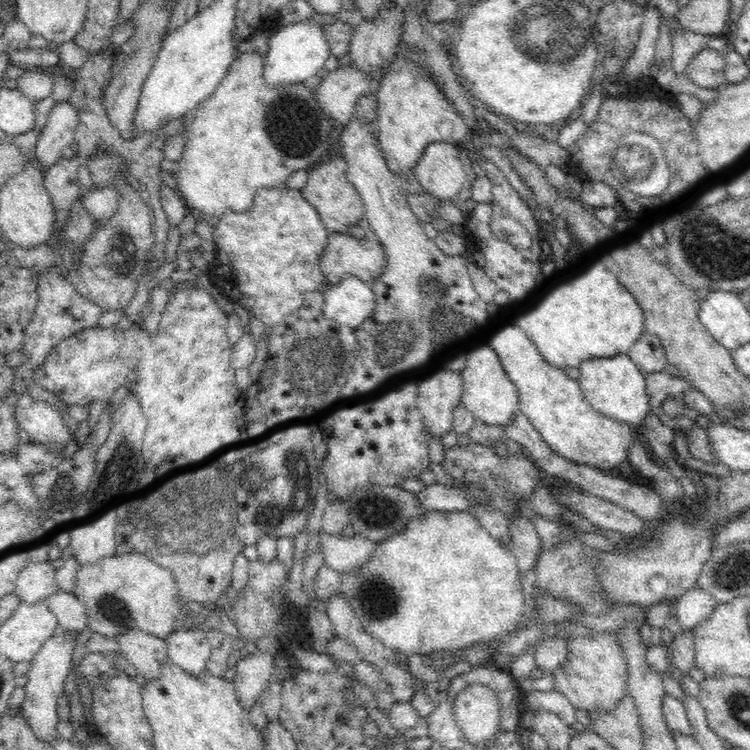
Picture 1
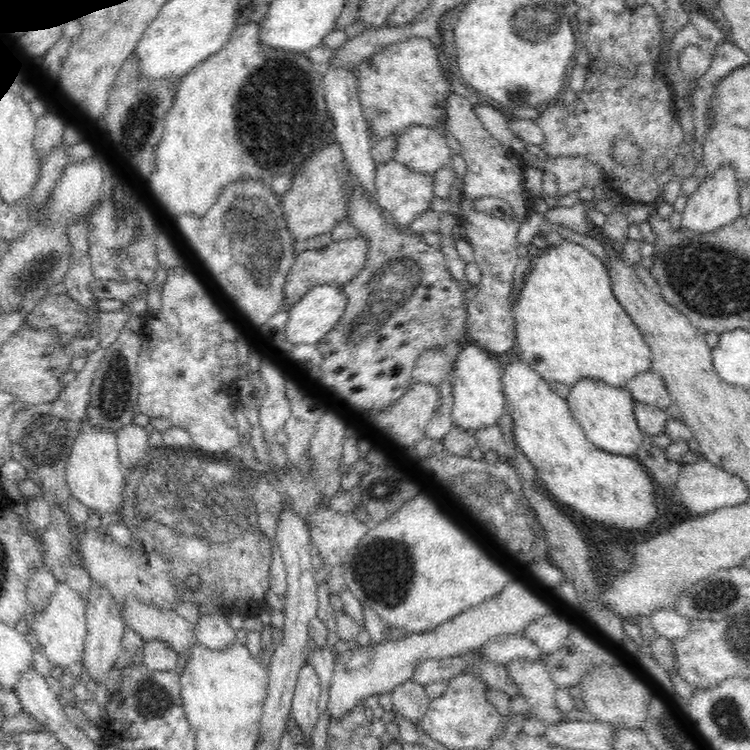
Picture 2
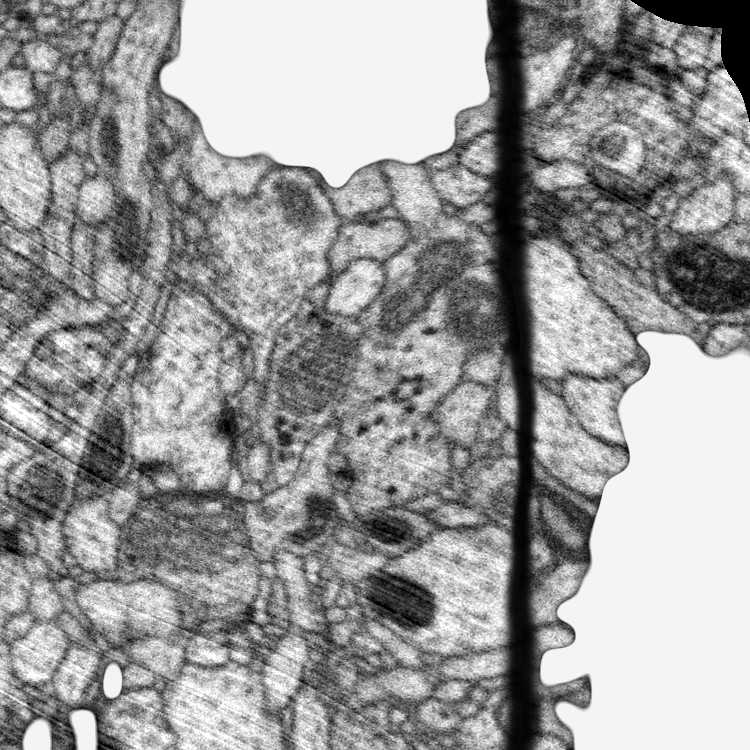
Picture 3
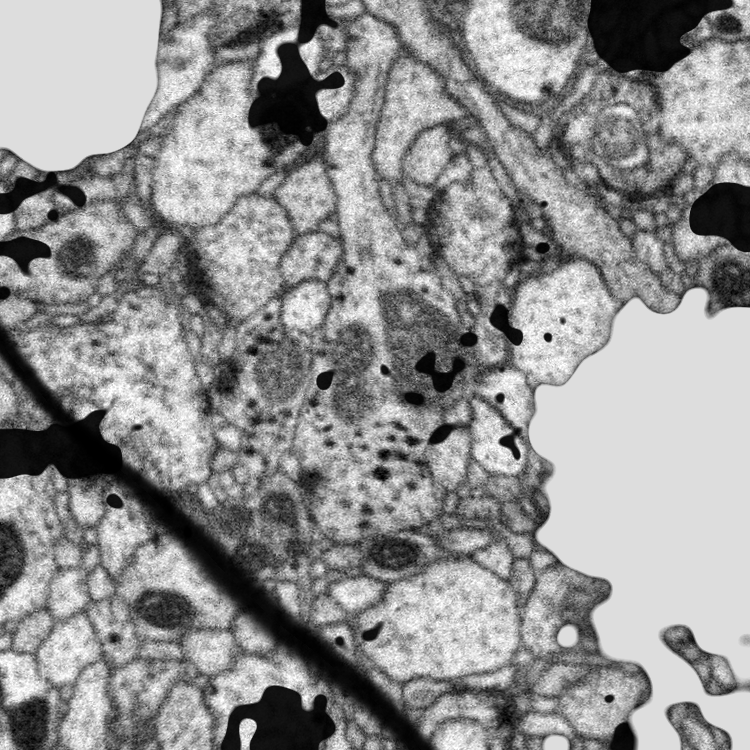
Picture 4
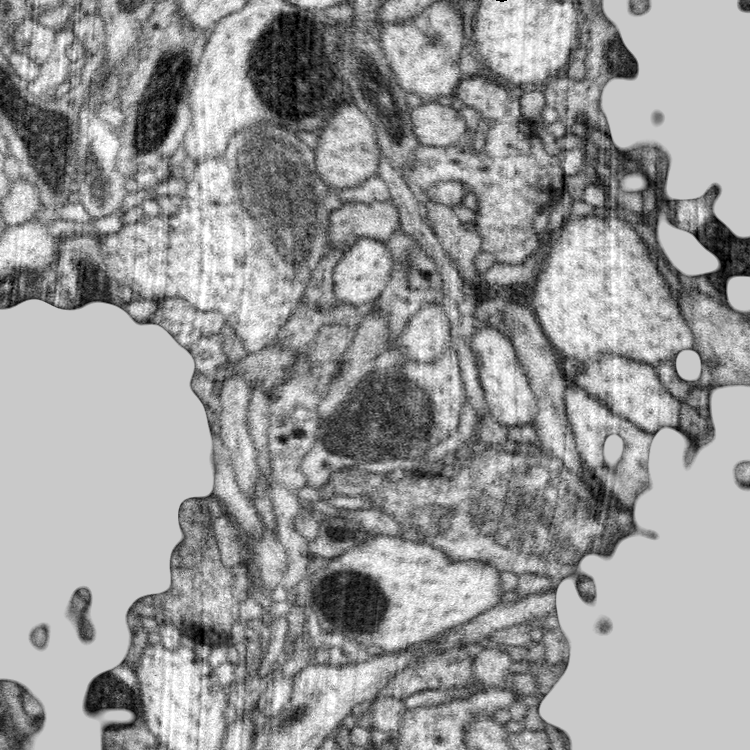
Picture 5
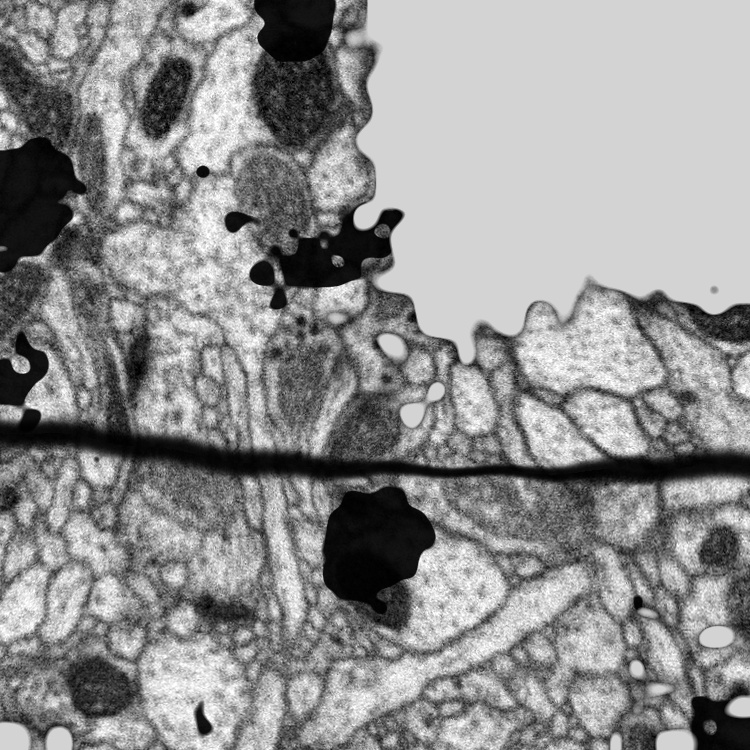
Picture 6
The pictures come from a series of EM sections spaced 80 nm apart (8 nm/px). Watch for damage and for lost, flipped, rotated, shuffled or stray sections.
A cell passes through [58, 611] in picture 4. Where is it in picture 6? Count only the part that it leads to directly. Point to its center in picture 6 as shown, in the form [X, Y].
[67, 479]

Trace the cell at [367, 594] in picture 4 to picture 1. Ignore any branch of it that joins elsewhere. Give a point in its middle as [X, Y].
[343, 555]

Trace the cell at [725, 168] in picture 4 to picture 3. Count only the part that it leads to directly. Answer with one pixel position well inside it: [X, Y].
[728, 156]

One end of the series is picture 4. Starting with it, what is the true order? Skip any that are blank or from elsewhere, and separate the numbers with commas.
4, 1, 3, 2, 6, 5

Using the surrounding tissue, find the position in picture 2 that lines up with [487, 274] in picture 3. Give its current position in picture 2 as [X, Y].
[442, 286]

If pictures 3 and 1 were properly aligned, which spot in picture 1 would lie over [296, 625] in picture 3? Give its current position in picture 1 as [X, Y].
[267, 630]

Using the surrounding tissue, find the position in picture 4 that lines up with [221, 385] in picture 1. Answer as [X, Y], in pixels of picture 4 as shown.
[184, 389]

